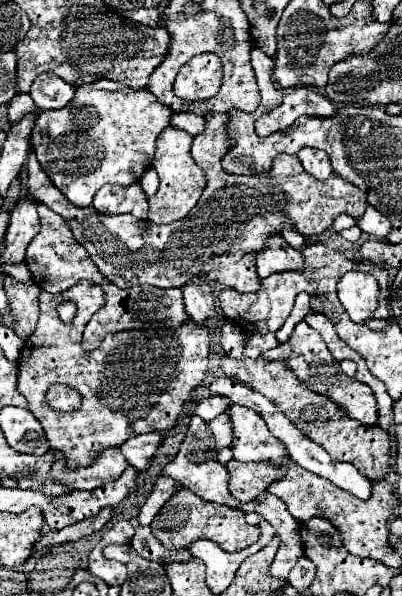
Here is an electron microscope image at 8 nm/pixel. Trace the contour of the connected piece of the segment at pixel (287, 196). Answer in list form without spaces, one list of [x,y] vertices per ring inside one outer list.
[[[207,114],[205,122],[207,122],[205,132],[193,138],[191,156],[205,170],[207,188],[203,190],[203,196],[199,198],[195,210],[191,210],[191,214],[187,214],[187,218],[183,218],[183,222],[157,226],[149,220],[137,220],[131,214],[103,216],[93,206],[89,206],[89,208],[71,206],[71,202],[67,202],[65,194],[59,188],[55,188],[55,184],[41,170],[33,152],[29,154],[29,180],[27,180],[29,192],[35,200],[43,202],[53,212],[57,212],[59,216],[65,218],[65,222],[71,226],[75,240],[89,252],[89,256],[91,256],[93,264],[99,268],[99,272],[119,288],[129,288],[135,284],[137,286],[153,284],[157,288],[183,288],[187,282],[191,282],[191,278],[199,276],[205,280],[215,280],[219,284],[225,284],[227,288],[235,288],[239,292],[257,292],[259,278],[255,272],[255,256],[263,248],[263,242],[267,240],[267,236],[281,232],[283,222],[289,220],[295,224],[299,234],[313,236],[313,234],[323,234],[333,224],[337,214],[341,214],[341,212],[347,212],[357,220],[363,216],[367,200],[363,198],[363,192],[357,186],[339,178],[337,174],[331,174],[331,178],[327,178],[325,182],[315,180],[313,176],[309,176],[303,170],[297,156],[279,154],[267,174],[257,174],[257,176],[227,174],[221,166],[221,160],[223,160],[223,154],[227,154],[227,150],[233,146],[233,140],[227,136],[229,114]]]

